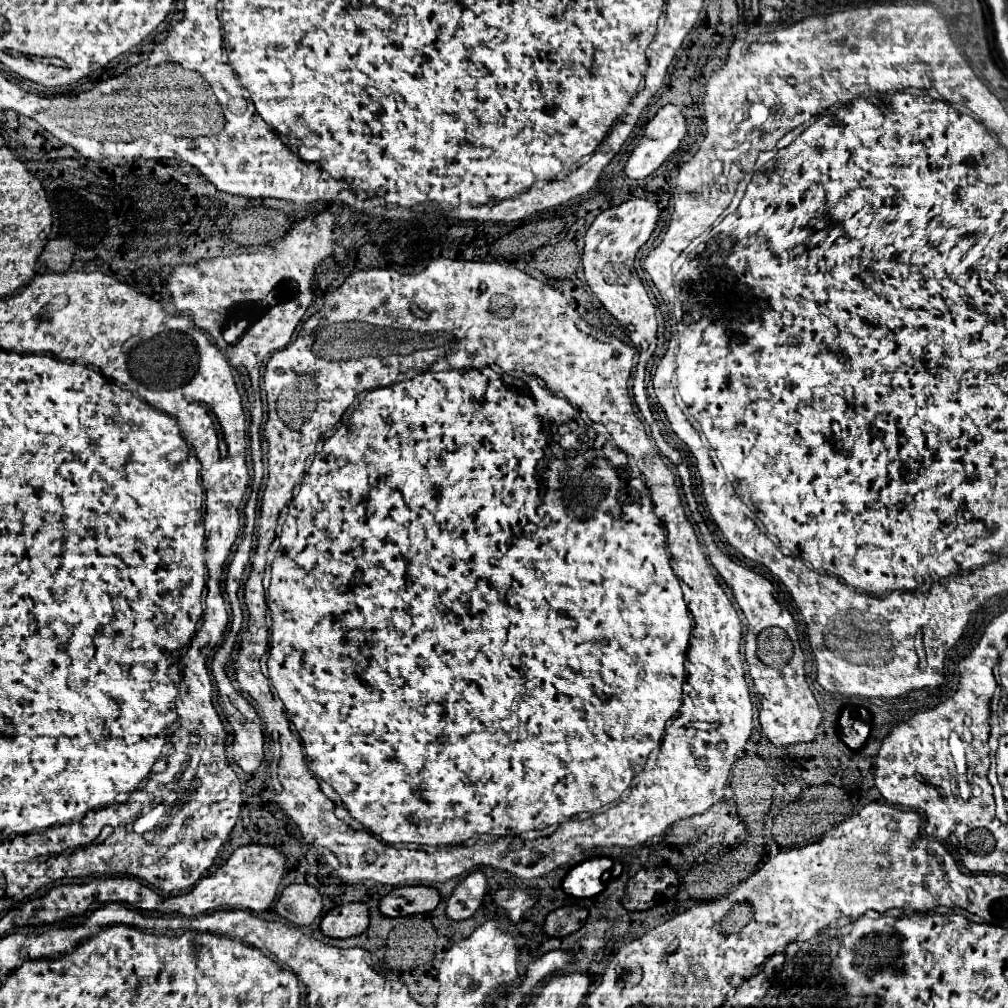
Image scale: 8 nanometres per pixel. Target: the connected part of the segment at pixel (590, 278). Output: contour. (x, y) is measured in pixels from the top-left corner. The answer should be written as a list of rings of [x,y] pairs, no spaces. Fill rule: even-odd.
[[[632,198],[632,200],[626,200],[620,206],[612,206],[608,210],[604,210],[602,214],[596,216],[596,220],[586,230],[582,264],[584,264],[586,282],[592,288],[592,292],[598,296],[598,300],[604,304],[604,308],[608,312],[612,312],[612,316],[622,320],[622,324],[626,320],[626,324],[634,324],[634,328],[636,328],[636,332],[630,334],[630,338],[636,342],[636,348],[640,352],[640,360],[638,360],[638,366],[636,366],[634,388],[632,388],[634,390],[634,400],[636,400],[644,420],[648,422],[660,452],[670,459],[673,464],[678,464],[682,460],[682,455],[664,441],[658,423],[652,416],[648,396],[646,390],[644,390],[644,368],[646,368],[646,362],[650,360],[650,356],[654,354],[654,348],[657,346],[658,323],[655,307],[650,302],[642,282],[640,282],[640,278],[634,270],[634,256],[646,244],[650,234],[654,232],[656,224],[658,224],[658,218],[660,218],[658,206],[652,204],[646,198]]]

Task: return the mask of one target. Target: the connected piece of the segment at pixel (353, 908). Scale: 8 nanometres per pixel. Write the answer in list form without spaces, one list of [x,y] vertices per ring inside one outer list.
[[[350,902],[332,908],[320,922],[320,928],[326,936],[348,938],[358,936],[368,928],[370,914],[364,902]]]

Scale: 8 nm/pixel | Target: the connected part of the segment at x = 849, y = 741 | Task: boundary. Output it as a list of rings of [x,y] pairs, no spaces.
[[[846,706],[838,719],[838,734],[842,741],[852,750],[858,751],[866,743],[870,735],[870,724],[861,718],[854,717]]]

